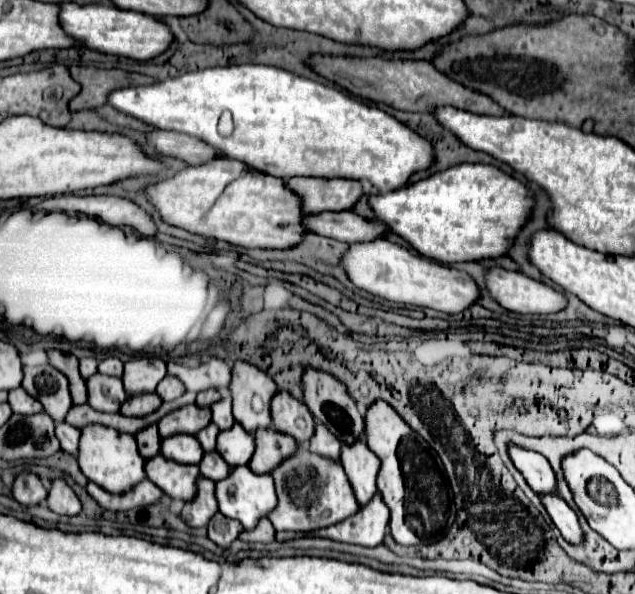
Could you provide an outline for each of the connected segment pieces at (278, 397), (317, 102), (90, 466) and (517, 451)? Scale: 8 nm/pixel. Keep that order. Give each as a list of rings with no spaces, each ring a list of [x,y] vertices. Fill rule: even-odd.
[[[278,391],[272,399],[272,425],[284,435],[292,435],[300,445],[314,435],[316,423],[306,405],[296,401],[288,391]]]
[[[228,65],[188,71],[152,85],[116,89],[108,95],[108,105],[156,129],[188,133],[202,139],[224,157],[238,159],[258,171],[264,171],[266,175],[280,179],[294,175],[368,179],[378,191],[394,191],[406,185],[414,171],[430,167],[434,155],[434,149],[426,139],[416,135],[410,127],[380,107],[368,105],[334,87],[268,65]],[[222,111],[230,111],[234,119],[234,133],[230,137],[222,137],[218,133]]]
[[[92,425],[92,427],[82,429],[78,463],[80,463],[82,473],[90,481],[94,481],[96,485],[100,485],[106,491],[112,491],[114,495],[124,495],[132,487],[136,487],[136,483],[146,479],[146,471],[144,471],[146,461],[140,457],[136,449],[136,439],[128,433],[120,433],[110,427]]]
[[[512,445],[510,447],[510,457],[512,457],[516,469],[524,475],[526,483],[532,487],[534,493],[538,493],[538,495],[558,493],[556,475],[552,471],[548,459],[544,459],[544,455]]]

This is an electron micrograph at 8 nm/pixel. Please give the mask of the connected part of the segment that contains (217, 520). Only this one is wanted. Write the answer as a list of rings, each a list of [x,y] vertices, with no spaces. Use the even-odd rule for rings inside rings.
[[[216,513],[212,517],[212,521],[208,523],[208,539],[212,539],[222,549],[228,549],[238,539],[240,531],[242,531],[240,523],[236,523],[234,519],[228,519],[220,513]]]

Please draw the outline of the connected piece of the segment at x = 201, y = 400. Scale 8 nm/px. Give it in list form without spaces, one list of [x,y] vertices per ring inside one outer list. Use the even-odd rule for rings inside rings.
[[[210,389],[210,391],[202,391],[202,393],[198,393],[196,405],[200,405],[200,407],[210,407],[210,405],[216,403],[216,401],[220,401],[220,393]]]

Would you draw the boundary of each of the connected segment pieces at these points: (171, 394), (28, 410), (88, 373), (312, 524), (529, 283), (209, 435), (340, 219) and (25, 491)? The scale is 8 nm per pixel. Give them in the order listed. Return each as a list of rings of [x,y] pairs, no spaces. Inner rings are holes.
[[[166,375],[160,383],[158,383],[158,387],[156,387],[156,393],[160,395],[160,399],[162,401],[172,401],[172,399],[178,399],[180,395],[184,395],[184,385],[180,383],[180,379],[176,379],[176,377],[170,377],[170,375]]]
[[[22,387],[10,391],[10,397],[8,397],[8,403],[12,407],[14,413],[20,413],[20,415],[34,415],[34,413],[42,413],[42,405],[32,399]]]
[[[86,357],[86,359],[80,359],[80,375],[84,377],[84,379],[88,379],[88,377],[92,377],[98,369],[98,361],[94,359],[94,357]]]
[[[298,447],[296,455],[284,461],[272,473],[272,477],[276,483],[278,507],[268,515],[268,519],[272,521],[276,531],[298,531],[298,533],[316,531],[322,527],[336,525],[356,515],[356,509],[360,509],[342,465],[322,459],[320,455],[314,455],[308,449]]]
[[[486,267],[484,281],[490,297],[508,311],[514,313],[556,313],[564,309],[564,295],[556,293],[542,281],[530,279],[516,271],[506,271],[502,267]]]
[[[210,423],[208,427],[204,427],[204,429],[196,435],[196,439],[200,441],[204,453],[216,449],[216,437],[218,437],[218,433],[220,433],[220,429],[218,429],[214,423]]]
[[[324,211],[302,217],[302,225],[322,237],[332,237],[344,243],[372,241],[380,237],[386,229],[380,221],[366,221],[354,211]]]
[[[24,471],[16,477],[14,487],[12,487],[12,495],[18,503],[30,507],[30,505],[40,505],[42,501],[46,501],[48,489],[42,485],[42,481],[34,473]]]

